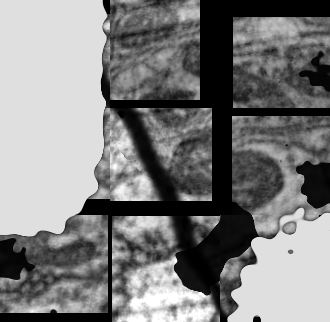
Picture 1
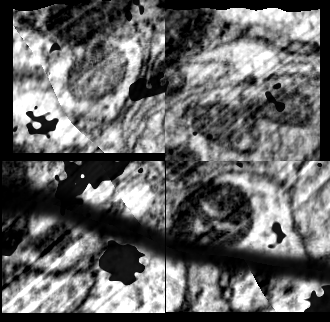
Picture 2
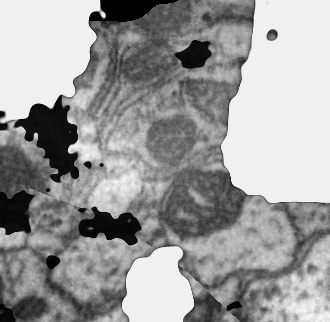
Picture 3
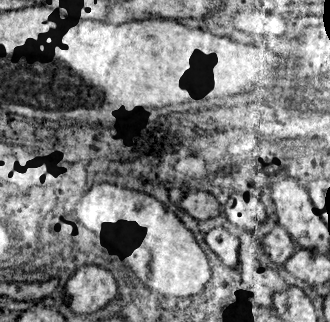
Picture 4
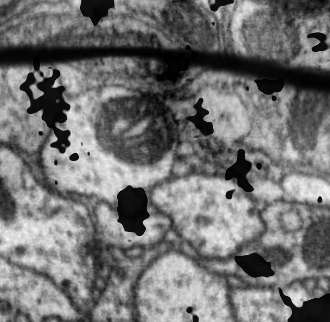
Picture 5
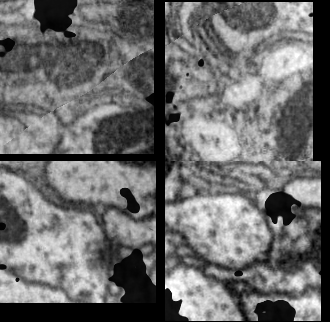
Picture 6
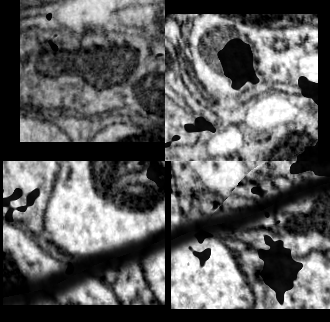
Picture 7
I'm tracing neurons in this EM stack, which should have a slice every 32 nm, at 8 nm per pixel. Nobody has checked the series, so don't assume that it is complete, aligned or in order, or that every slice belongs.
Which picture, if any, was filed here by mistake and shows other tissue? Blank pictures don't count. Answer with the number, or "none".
4

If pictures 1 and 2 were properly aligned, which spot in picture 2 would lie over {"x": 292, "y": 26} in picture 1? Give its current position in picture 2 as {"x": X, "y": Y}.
{"x": 269, "y": 55}

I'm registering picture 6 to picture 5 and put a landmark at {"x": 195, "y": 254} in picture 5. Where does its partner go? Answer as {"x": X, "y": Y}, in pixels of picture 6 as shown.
{"x": 206, "y": 265}

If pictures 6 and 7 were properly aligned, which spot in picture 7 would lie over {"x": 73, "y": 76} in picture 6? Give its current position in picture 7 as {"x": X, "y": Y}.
{"x": 111, "y": 79}

